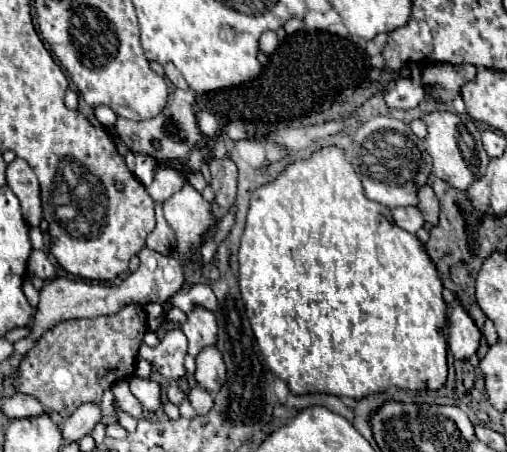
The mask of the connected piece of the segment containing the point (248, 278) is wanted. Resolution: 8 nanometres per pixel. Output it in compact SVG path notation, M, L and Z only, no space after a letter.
M338 147L320 149L310 159L288 165L286 171L278 179L274 179L272 183L264 187L258 187L252 193L238 259L240 259L242 301L244 301L246 315L250 319L256 343L262 351L262 357L268 369L288 385L292 395L330 393L336 397L362 399L370 393L382 393L390 385L398 389L410 389L410 391L420 391L420 389L438 391L444 387L446 375L448 375L448 363L446 363L446 339L444 339L446 303L442 299L442 281L436 273L434 263L424 251L424 245L418 241L418 237L394 225L390 209L376 201L370 201L364 195L360 177L354 173L352 165L346 161L342 149Z

